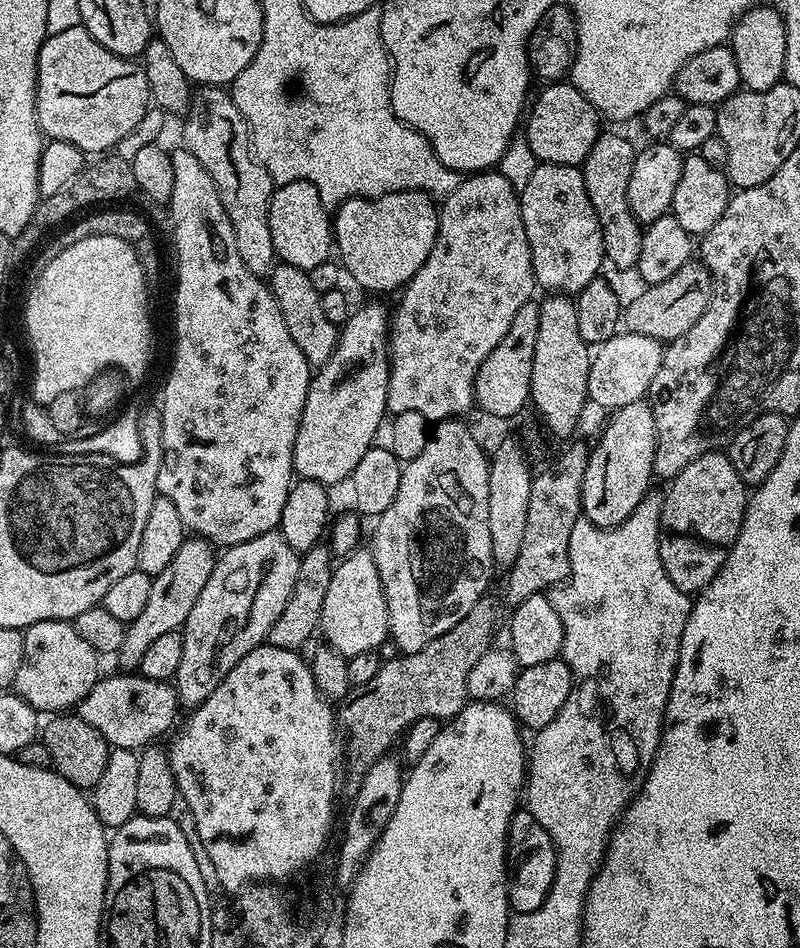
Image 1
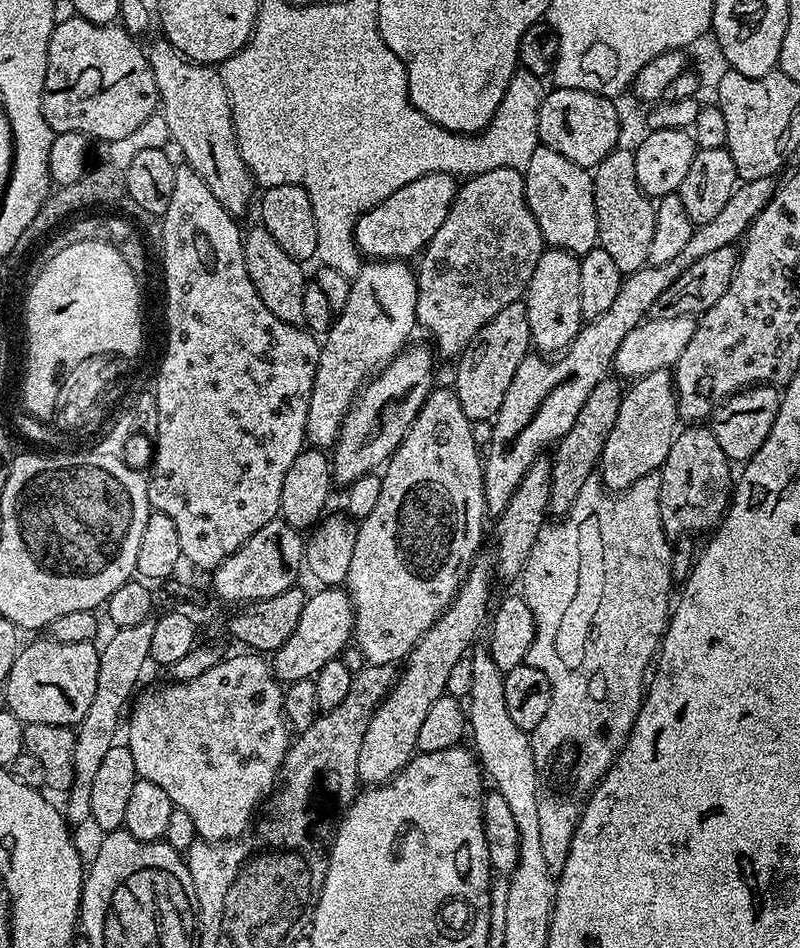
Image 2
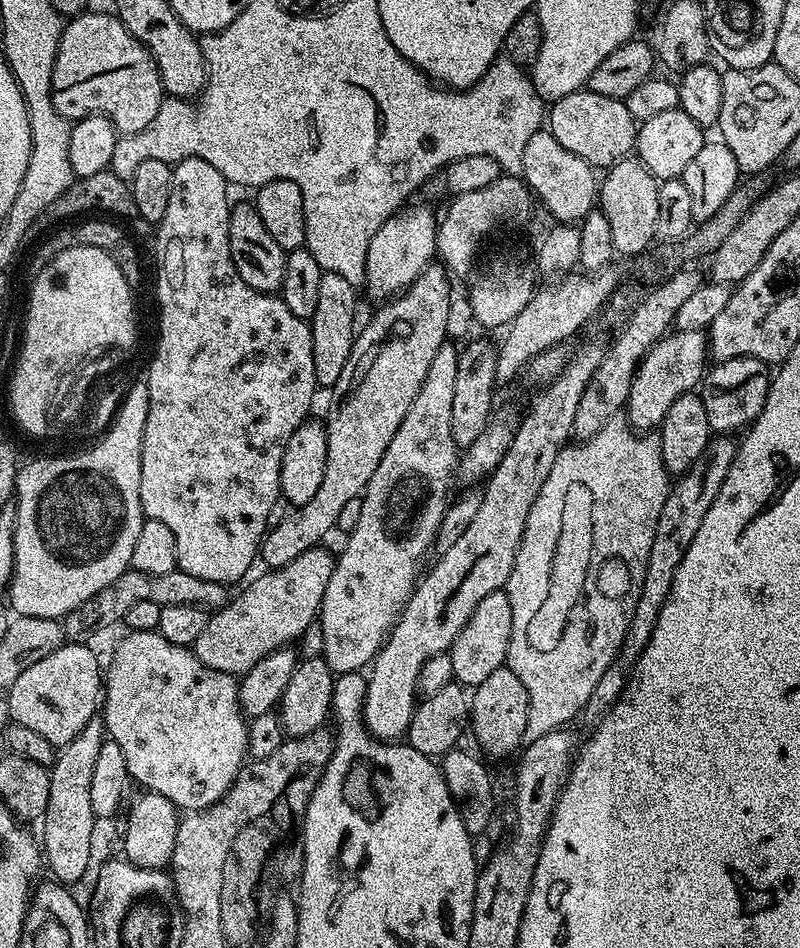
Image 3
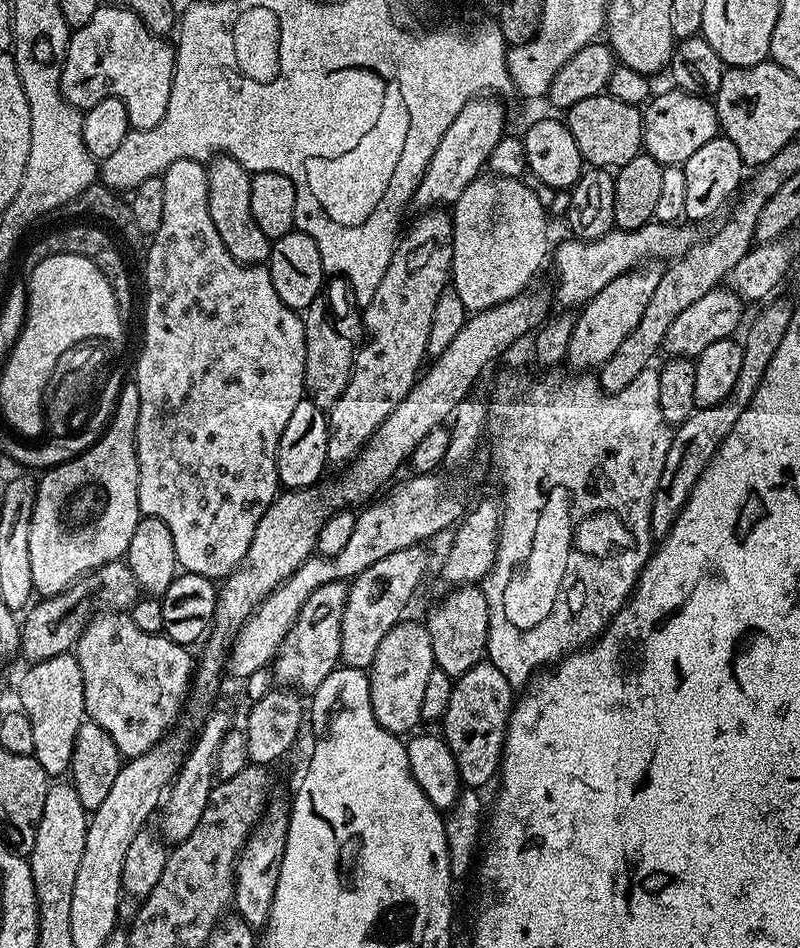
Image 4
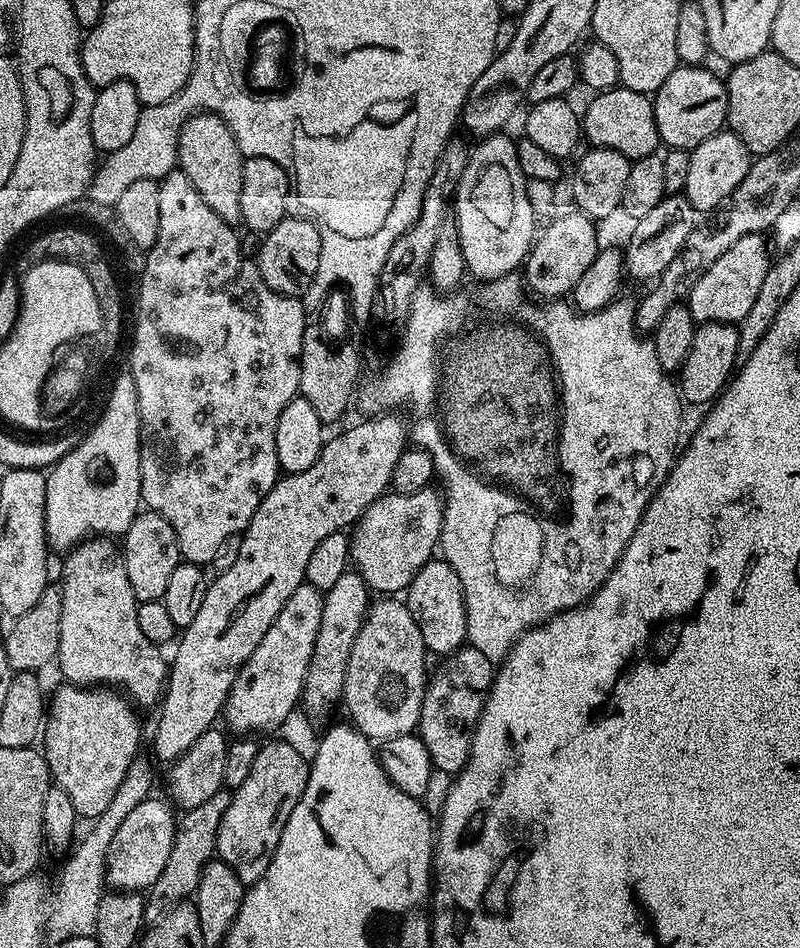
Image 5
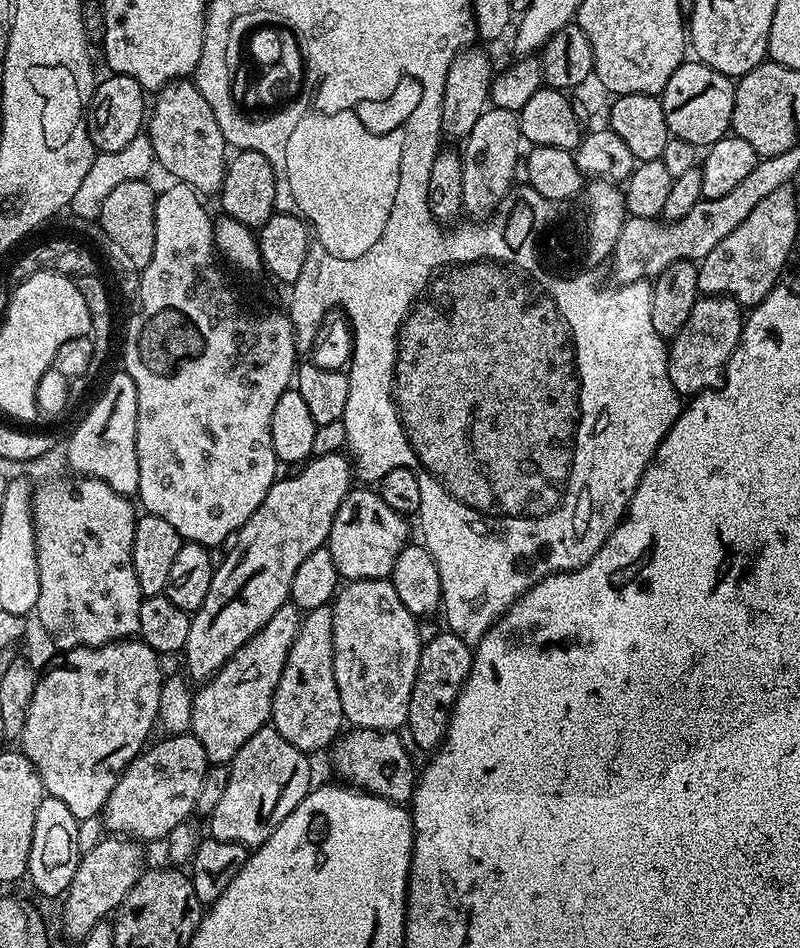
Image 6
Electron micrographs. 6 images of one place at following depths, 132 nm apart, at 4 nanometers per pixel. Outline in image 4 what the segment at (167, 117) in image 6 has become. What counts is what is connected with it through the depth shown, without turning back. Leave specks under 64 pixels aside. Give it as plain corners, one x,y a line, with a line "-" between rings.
217,154
207,165
208,169
208,205
210,219
214,221
214,230
218,230
218,238
222,238
222,246
240,264
260,266
267,261
270,241
266,234
254,222
254,214
250,214
250,182
253,173
247,172
242,162
234,162
234,158

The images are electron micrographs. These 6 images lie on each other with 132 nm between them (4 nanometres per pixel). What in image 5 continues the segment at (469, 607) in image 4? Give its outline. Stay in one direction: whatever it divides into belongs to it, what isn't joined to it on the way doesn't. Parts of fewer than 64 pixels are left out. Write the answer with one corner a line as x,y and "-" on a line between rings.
444,559
428,560
426,566
422,566
418,574
414,574
414,582
410,582
406,589
406,603
422,632
422,642
429,653
437,652
440,658
447,658
465,647
468,630
462,582
458,582
458,574
454,574
454,570

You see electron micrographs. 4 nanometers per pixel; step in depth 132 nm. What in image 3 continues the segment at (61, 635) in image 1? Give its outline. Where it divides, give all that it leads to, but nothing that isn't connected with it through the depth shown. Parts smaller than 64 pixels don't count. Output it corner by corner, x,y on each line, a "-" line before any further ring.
66,642
58,650
46,654
30,670
18,674
18,682
9,688
6,699
12,715
11,723
38,730
53,746
69,744
98,712
102,700
102,660
84,642

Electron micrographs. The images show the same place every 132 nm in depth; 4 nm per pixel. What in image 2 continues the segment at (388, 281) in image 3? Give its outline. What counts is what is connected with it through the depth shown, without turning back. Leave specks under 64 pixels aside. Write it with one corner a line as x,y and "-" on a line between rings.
369,259
361,263
356,276
351,277
350,298
346,306
335,313
326,339
320,345
320,357
314,374
314,386
310,394
310,410
306,418
306,440
309,445
321,450
333,447
340,433
344,415
352,407
359,391
373,374
380,371
388,361
398,355
401,348
409,341
408,335
416,323
416,272
407,268
403,259

